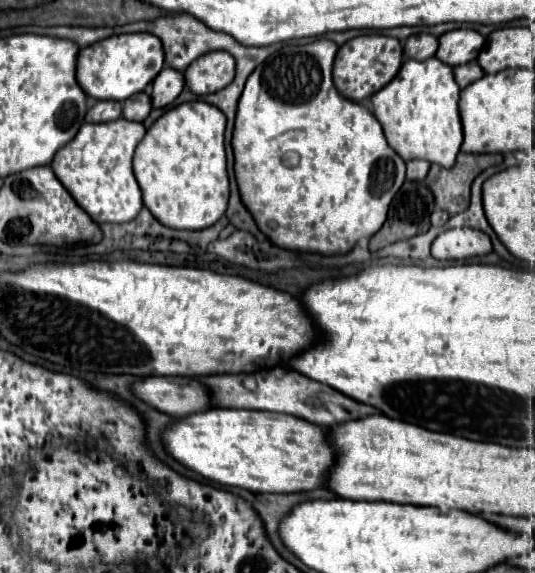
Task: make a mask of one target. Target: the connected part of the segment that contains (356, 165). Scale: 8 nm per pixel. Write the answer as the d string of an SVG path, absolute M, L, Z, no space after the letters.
M315 40L311 44L283 46L277 54L269 56L263 64L259 64L253 70L253 74L247 78L247 84L245 84L245 90L241 94L239 108L237 108L237 120L235 120L235 130L233 130L233 142L231 144L233 144L233 154L235 154L235 180L237 180L237 186L239 186L241 202L251 212L259 230L275 246L285 248L285 250L293 250L293 252L313 252L313 254L323 254L323 256L351 252L353 246L357 244L357 240L371 238L375 232L381 230L381 226L387 218L389 204L391 204L393 196L397 194L397 190L401 188L401 184L405 180L405 162L387 144L387 140L383 136L383 128L377 122L377 118L371 114L371 110L367 110L365 106L361 106L353 100L343 98L335 90L333 78L331 78L331 68L333 68L333 60L335 60L337 50L339 50L337 44L331 42L331 40Z

